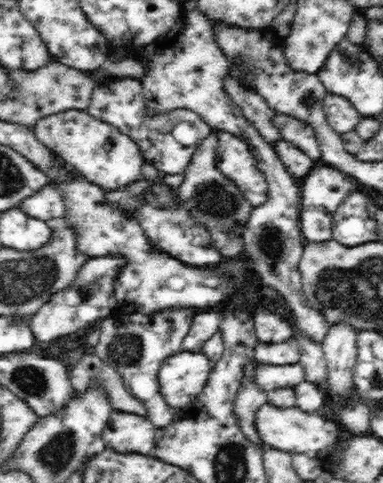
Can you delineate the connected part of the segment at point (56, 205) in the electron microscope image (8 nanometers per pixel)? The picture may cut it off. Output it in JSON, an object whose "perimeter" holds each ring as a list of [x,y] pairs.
{"perimeter":[[[50,182],[43,185],[35,195],[23,199],[18,208],[33,219],[49,221],[50,219],[61,218],[65,214],[66,204],[63,198],[63,191],[57,189],[57,182]]]}

